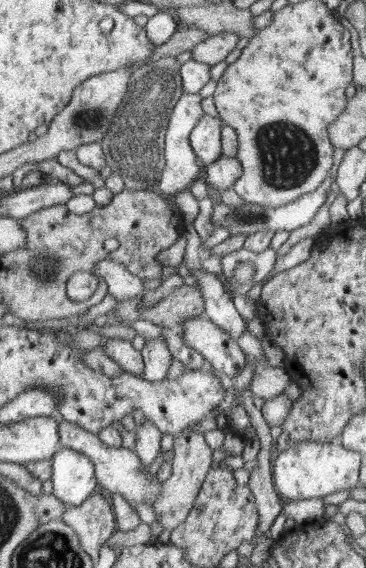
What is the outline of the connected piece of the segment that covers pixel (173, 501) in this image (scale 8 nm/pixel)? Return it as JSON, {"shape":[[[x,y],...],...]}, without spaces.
{"shape":[[[184,428],[173,439],[173,472],[171,476],[161,484],[161,492],[153,504],[156,523],[162,525],[163,532],[171,533],[186,521],[190,511],[194,507],[196,497],[202,489],[203,481],[208,475],[210,463],[212,463],[213,449],[206,443],[205,435],[200,431],[193,431],[192,428]]]}

